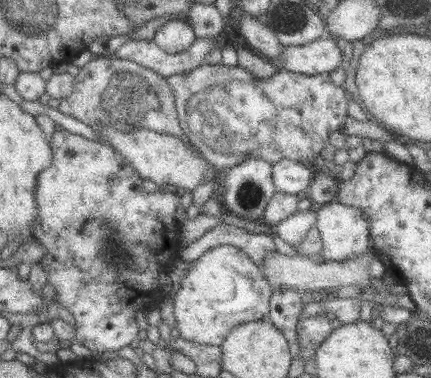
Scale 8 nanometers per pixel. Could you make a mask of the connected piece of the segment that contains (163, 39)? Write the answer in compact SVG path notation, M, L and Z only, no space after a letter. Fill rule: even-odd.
M184 18L168 20L153 34L155 44L166 53L184 51L195 38L191 25Z

